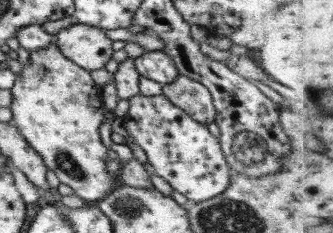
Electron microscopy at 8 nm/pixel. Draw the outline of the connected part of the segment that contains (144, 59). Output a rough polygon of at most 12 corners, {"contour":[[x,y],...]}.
{"contour":[[144,51],[133,59],[140,77],[161,85],[179,75],[164,51]]}

